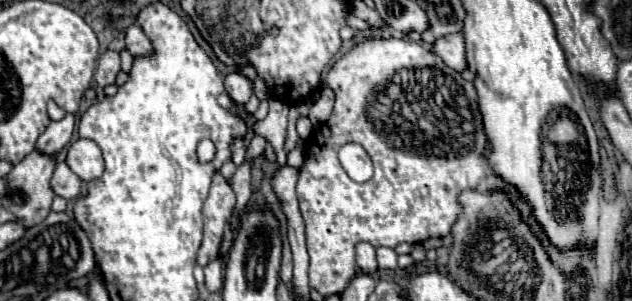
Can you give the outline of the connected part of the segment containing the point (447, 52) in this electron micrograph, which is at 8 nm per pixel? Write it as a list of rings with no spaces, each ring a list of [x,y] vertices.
[[[455,32],[455,34],[449,34],[449,36],[443,36],[441,40],[435,40],[433,44],[433,52],[437,56],[441,56],[441,60],[461,72],[467,68],[467,60],[465,60],[465,44],[463,44],[463,34],[461,32]]]

